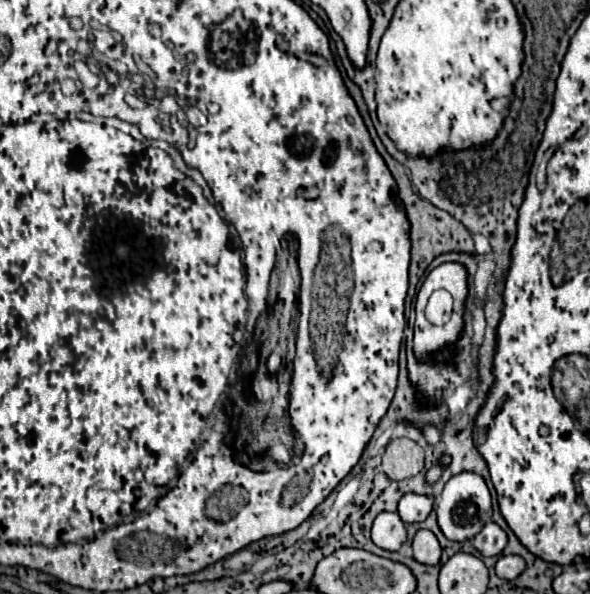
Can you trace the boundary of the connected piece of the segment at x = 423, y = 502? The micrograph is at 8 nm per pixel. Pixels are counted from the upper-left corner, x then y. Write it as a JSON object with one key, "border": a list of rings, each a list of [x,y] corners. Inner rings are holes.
{"border":[[[405,494],[399,500],[397,514],[405,524],[413,522],[423,522],[433,508],[433,498],[429,496],[419,496],[419,494]]]}

